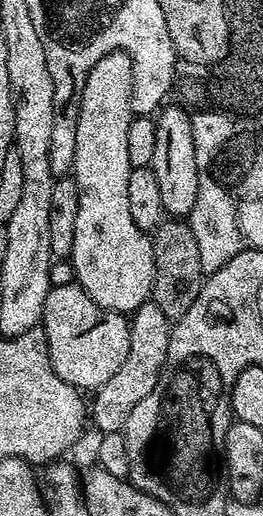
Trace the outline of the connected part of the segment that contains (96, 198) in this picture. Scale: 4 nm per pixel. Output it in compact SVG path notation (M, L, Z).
M111 51L108 55L103 55L90 69L86 77L86 85L82 89L82 101L80 102L80 112L78 113L78 125L76 126L76 148L74 149L74 161L72 162L71 174L76 181L78 188L78 221L74 221L74 245L70 256L70 264L75 275L75 282L94 300L98 305L102 305L111 311L121 313L131 313L137 311L143 303L149 302L152 293L152 274L154 273L154 261L152 260L151 238L138 225L134 225L134 217L130 217L130 192L126 189L130 185L130 153L126 153L126 133L130 133L130 121L134 118L132 113L132 58L125 51Z

